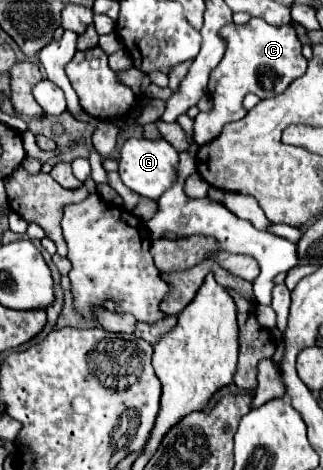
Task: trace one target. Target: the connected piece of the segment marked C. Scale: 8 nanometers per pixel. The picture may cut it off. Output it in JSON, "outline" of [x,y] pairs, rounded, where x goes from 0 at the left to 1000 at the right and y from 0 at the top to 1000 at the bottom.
{"outline":[[[783,40],[765,53],[703,53],[703,62],[690,62],[690,79],[703,79],[703,109],[647,172],[659,232],[604,249],[604,296],[616,309],[659,300],[684,283],[690,266],[759,245],[746,215],[765,198],[789,198],[808,211],[851,206],[950,151],[950,126],[932,113],[932,87],[907,53],[845,57],[814,40]]]}

